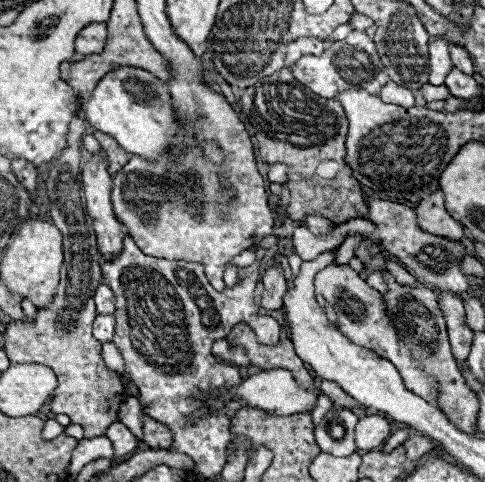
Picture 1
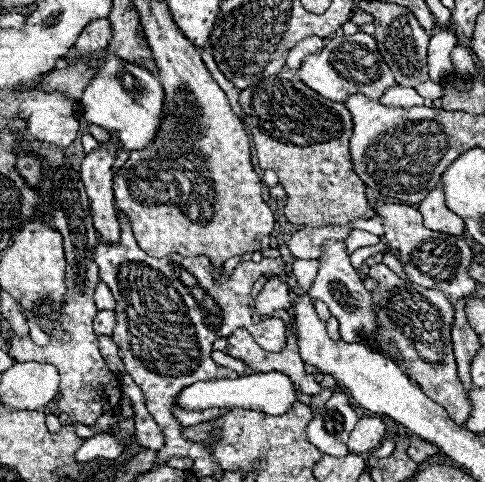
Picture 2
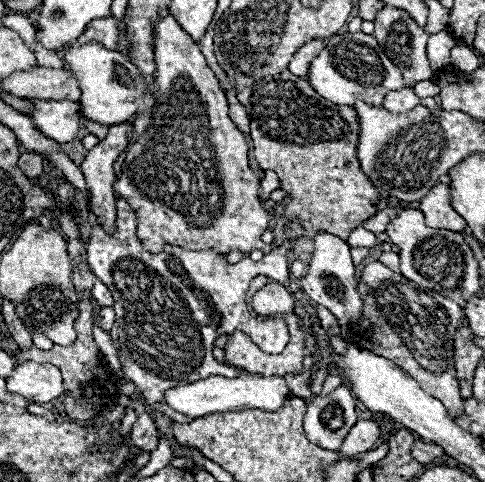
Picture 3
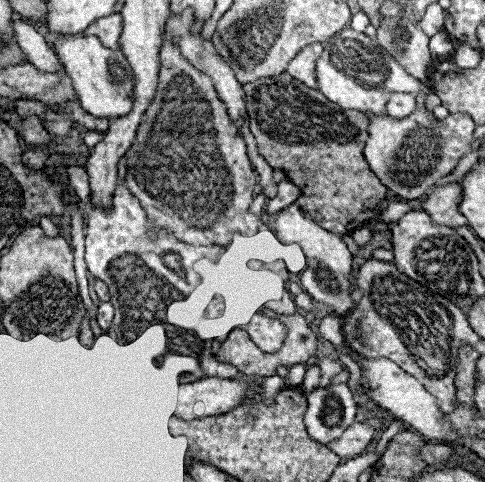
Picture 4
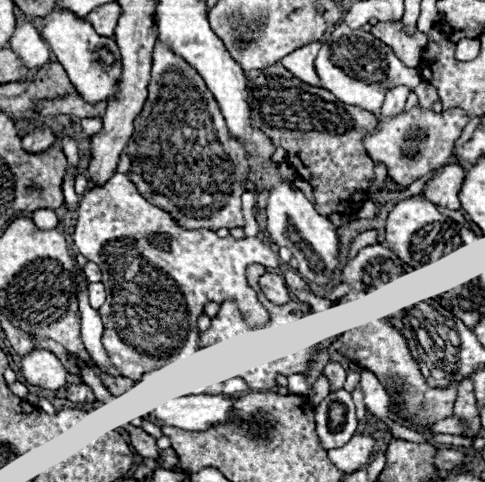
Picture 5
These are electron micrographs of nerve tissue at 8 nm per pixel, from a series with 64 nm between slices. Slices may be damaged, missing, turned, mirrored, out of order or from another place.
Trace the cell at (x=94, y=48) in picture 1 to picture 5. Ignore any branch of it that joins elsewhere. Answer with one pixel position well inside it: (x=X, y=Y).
(x=105, y=19)

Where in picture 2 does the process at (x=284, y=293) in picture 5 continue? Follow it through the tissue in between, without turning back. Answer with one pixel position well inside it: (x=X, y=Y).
(x=276, y=296)

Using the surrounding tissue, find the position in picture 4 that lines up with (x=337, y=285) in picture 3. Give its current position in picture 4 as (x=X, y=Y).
(x=337, y=285)

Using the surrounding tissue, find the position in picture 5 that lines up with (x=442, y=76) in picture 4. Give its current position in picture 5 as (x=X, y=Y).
(x=439, y=69)

